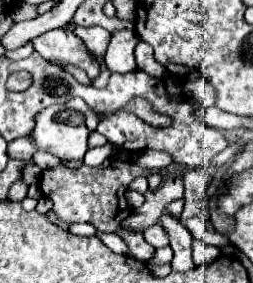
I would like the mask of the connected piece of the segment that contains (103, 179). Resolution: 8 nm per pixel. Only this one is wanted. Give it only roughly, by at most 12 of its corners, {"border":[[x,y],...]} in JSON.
{"border":[[110,157],[44,169],[38,181],[66,223],[116,233],[142,263],[156,249],[120,223],[130,181],[154,173]]}

